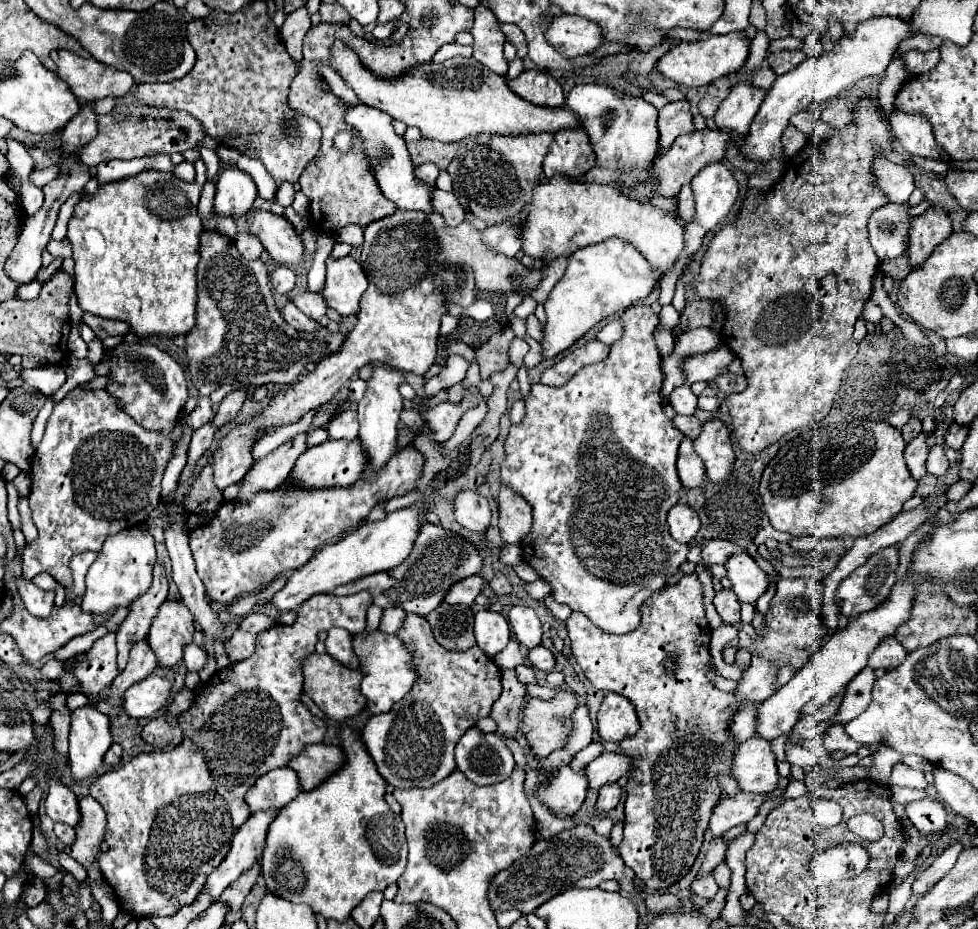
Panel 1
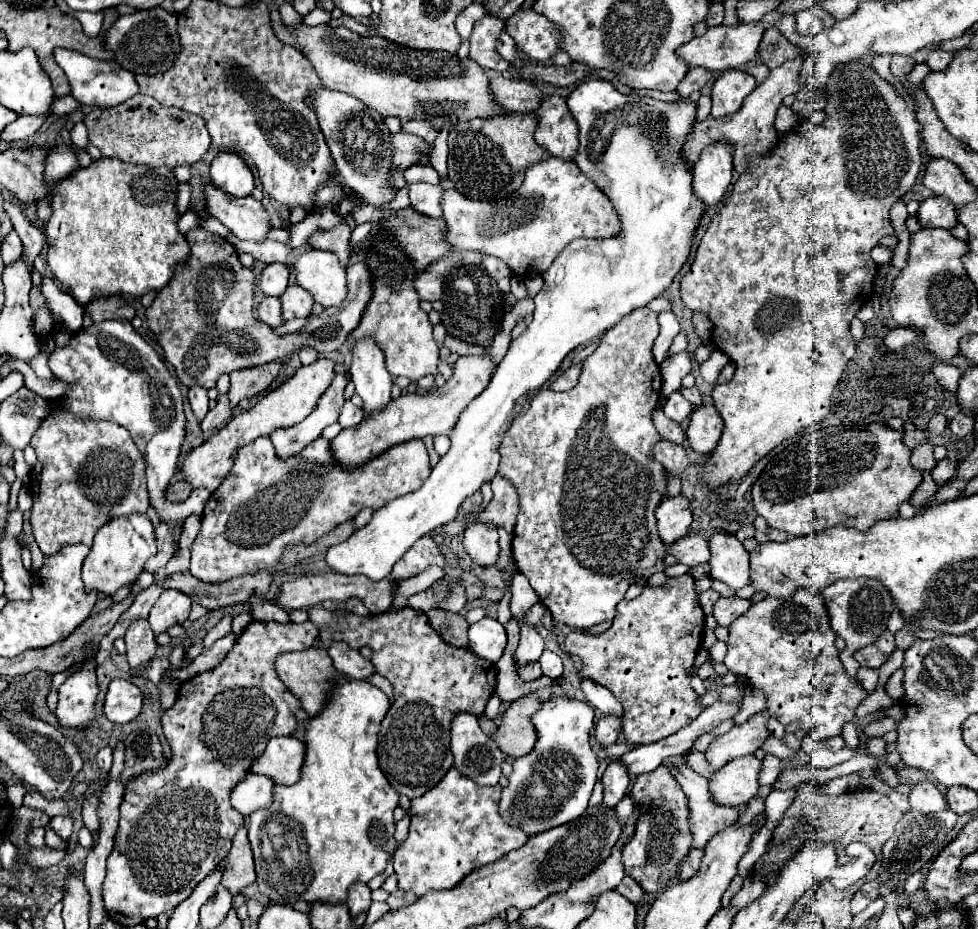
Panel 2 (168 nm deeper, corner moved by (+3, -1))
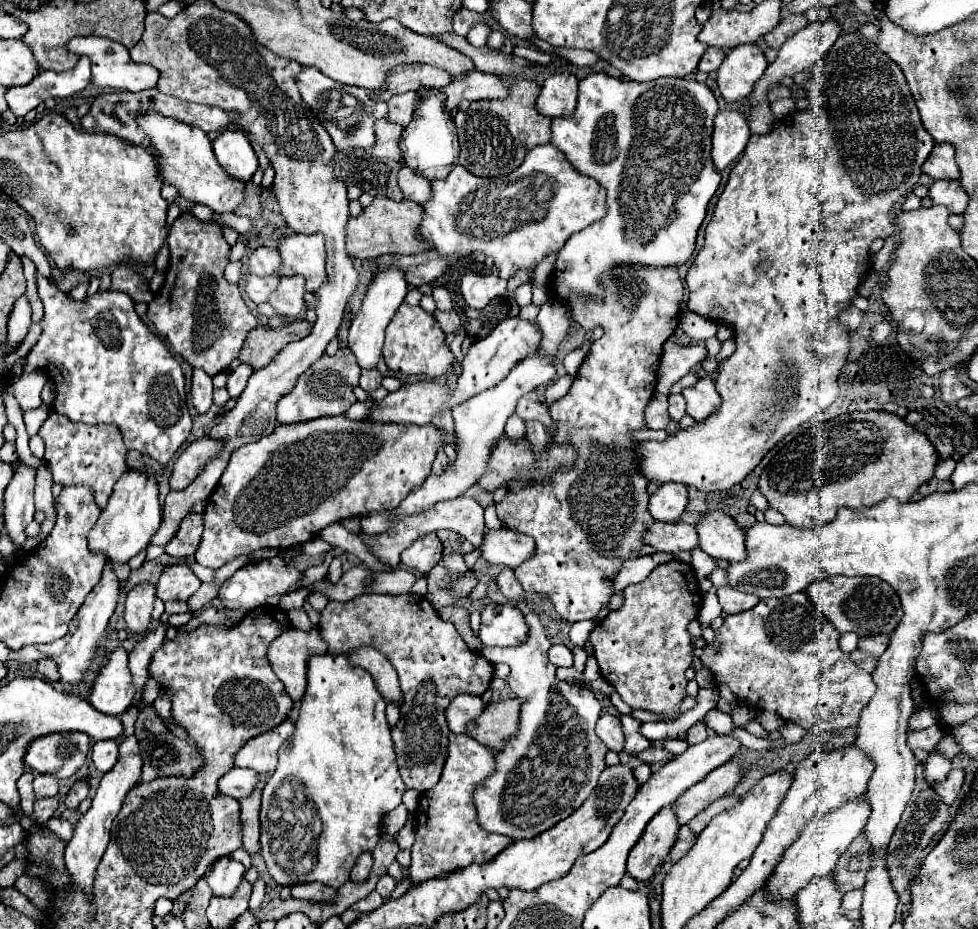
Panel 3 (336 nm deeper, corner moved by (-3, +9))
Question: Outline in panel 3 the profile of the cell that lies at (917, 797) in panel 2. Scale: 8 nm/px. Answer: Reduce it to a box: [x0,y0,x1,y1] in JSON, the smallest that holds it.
[924,751,952,785]

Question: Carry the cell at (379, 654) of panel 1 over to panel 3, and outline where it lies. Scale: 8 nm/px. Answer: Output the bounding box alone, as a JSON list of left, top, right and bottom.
[260,653,406,887]

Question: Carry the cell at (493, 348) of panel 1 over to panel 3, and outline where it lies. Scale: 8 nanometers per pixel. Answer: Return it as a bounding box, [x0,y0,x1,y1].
[432,309,458,335]

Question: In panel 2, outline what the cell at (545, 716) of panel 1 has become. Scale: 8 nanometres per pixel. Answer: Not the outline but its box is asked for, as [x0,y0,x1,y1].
[492,693,544,757]

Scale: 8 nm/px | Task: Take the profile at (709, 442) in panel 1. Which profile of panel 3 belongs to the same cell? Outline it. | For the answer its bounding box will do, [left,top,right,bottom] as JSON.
[682,377,720,421]

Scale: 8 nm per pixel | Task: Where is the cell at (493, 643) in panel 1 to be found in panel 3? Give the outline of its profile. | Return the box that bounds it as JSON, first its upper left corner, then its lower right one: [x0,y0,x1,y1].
[480,601,528,647]

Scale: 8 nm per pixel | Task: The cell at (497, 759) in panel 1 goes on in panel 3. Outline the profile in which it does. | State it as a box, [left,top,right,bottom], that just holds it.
[446,693,484,733]

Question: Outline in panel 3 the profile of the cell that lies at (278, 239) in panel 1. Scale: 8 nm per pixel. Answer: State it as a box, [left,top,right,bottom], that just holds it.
[136,113,246,213]

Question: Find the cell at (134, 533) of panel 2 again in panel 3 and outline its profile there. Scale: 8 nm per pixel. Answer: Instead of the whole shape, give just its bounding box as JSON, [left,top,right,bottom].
[88,469,162,563]

